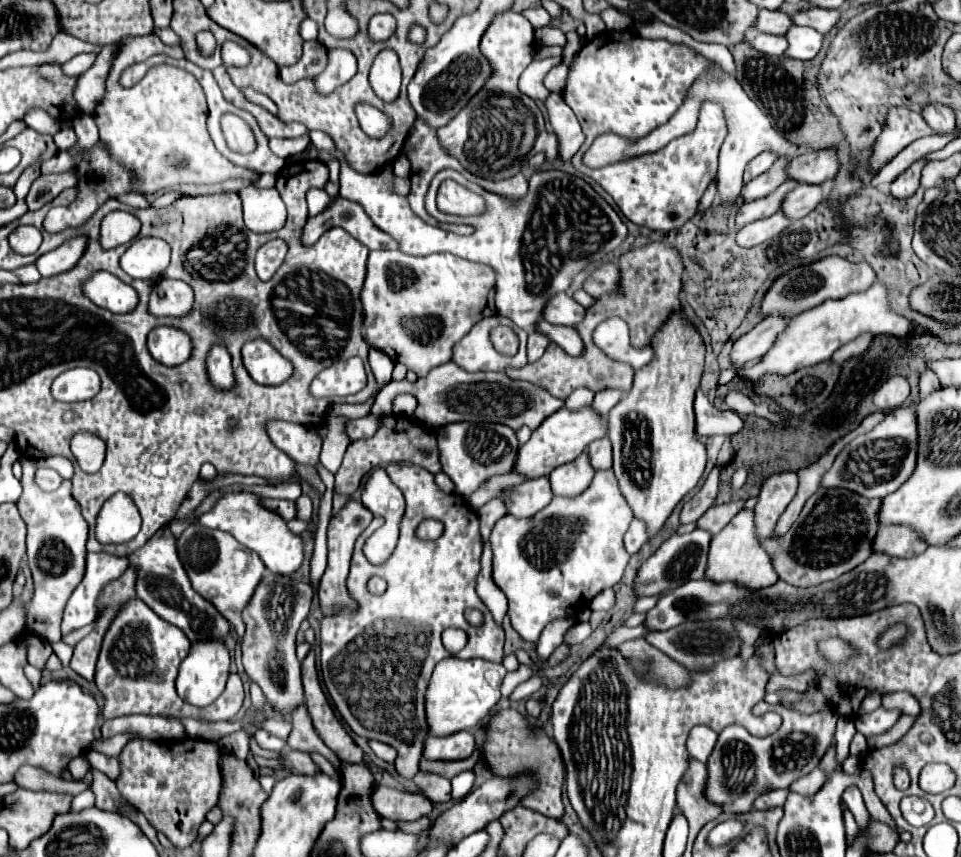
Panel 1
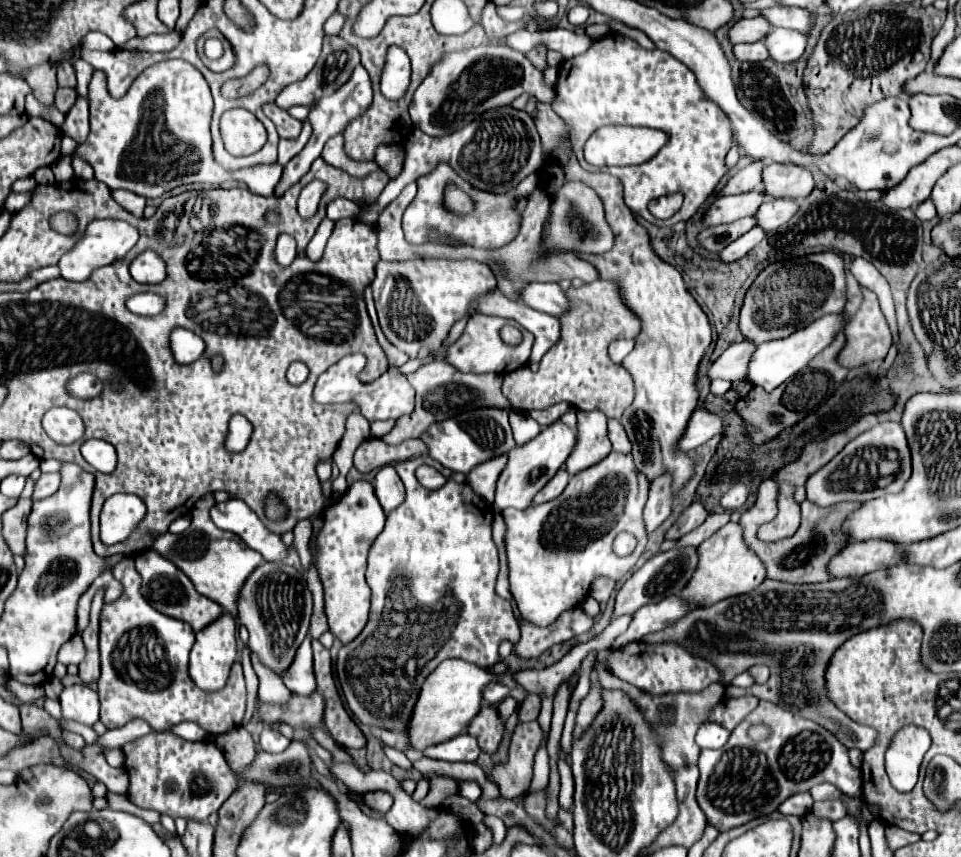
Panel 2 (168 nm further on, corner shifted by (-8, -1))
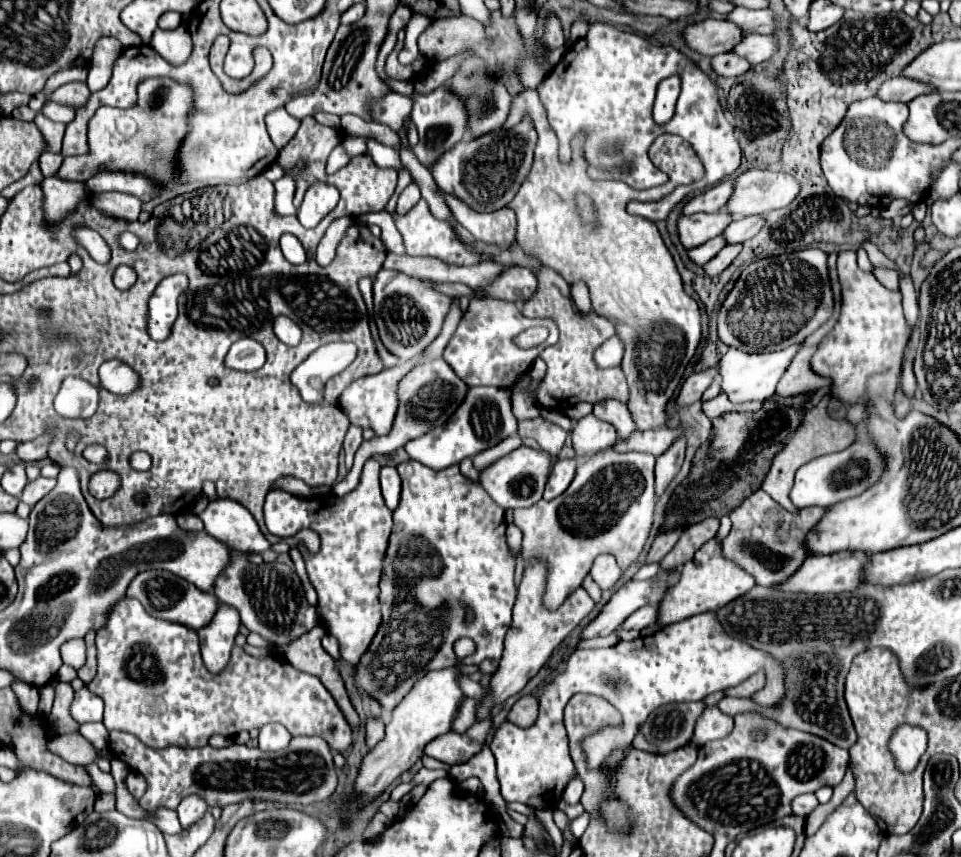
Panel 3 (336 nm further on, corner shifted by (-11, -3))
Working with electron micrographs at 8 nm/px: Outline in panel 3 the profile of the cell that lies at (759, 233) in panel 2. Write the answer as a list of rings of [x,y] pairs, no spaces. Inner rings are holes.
[[[726,245],[714,259],[710,259],[706,265],[704,265],[704,275],[708,277],[716,277],[718,273],[722,273],[730,263],[732,259],[742,251],[742,245]]]

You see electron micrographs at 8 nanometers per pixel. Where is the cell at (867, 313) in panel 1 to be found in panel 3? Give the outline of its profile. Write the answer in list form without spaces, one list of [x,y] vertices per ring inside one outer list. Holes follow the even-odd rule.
[[[792,345],[788,349],[776,351],[776,353],[742,353],[738,349],[728,349],[722,359],[718,361],[718,375],[720,375],[720,391],[728,395],[732,403],[746,403],[746,401],[766,401],[774,395],[776,383],[780,381],[782,373],[786,371],[786,365],[790,363],[790,357],[798,351],[798,345]]]

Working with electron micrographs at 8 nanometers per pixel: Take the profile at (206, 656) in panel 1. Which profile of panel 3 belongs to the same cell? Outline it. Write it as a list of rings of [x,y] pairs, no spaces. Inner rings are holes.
[[[220,603],[216,615],[208,625],[198,629],[202,659],[206,669],[212,673],[220,673],[230,661],[230,651],[234,647],[234,637],[240,627],[240,615],[232,605]]]

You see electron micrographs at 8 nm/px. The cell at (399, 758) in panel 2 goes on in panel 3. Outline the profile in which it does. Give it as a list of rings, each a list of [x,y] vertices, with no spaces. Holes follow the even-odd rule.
[[[382,717],[366,719],[366,745],[374,747],[382,737],[384,737],[384,719]]]

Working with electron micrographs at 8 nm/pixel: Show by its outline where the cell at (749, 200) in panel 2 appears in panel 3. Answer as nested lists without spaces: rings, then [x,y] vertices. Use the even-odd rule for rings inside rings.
[[[720,211],[720,213],[698,213],[698,215],[690,215],[690,217],[680,217],[678,219],[678,237],[684,249],[692,249],[698,247],[714,237],[718,237],[722,233],[722,229],[730,223],[732,219],[728,217],[728,213]]]

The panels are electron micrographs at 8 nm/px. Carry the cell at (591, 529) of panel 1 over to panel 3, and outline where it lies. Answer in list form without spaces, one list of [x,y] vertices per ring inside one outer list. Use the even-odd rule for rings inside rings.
[[[612,449],[600,451],[580,463],[570,489],[556,497],[554,501],[540,499],[536,505],[526,509],[516,509],[514,523],[524,533],[522,539],[522,555],[524,559],[540,557],[548,563],[548,585],[544,595],[544,605],[548,609],[556,609],[562,601],[572,593],[582,579],[588,575],[594,559],[602,553],[612,553],[620,565],[626,569],[640,555],[646,537],[652,527],[652,511],[654,511],[654,455],[650,453],[616,453]]]

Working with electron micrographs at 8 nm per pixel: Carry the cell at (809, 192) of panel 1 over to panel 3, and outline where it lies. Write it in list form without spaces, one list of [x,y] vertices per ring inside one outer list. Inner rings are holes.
[[[742,217],[742,219],[732,221],[722,231],[722,237],[724,237],[726,245],[744,243],[750,237],[754,237],[754,233],[758,233],[758,229],[762,229],[762,225],[764,225],[764,217]]]

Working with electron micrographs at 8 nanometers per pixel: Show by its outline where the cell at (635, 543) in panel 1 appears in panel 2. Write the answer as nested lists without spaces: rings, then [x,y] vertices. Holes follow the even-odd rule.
[[[659,479],[659,487],[649,489],[649,499],[643,511],[645,529],[651,535],[671,513],[671,495],[667,495],[667,487],[663,487],[667,479]]]

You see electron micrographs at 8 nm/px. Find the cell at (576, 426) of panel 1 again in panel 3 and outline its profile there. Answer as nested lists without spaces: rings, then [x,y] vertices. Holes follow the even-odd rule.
[[[518,447],[514,449],[514,453],[508,453],[502,459],[488,465],[486,469],[482,469],[480,485],[502,509],[530,507],[542,499],[542,491],[544,491],[548,473],[550,473],[550,455],[548,453],[538,453],[530,447]]]

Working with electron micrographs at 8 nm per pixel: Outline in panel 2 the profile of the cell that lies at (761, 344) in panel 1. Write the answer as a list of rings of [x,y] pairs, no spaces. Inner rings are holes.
[[[743,339],[733,343],[709,369],[709,379],[727,379],[727,381],[743,381],[747,375],[747,367],[751,355],[755,353],[755,343]]]

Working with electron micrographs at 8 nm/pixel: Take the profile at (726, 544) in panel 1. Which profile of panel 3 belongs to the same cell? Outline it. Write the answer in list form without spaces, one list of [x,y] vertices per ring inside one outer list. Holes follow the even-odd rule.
[[[710,539],[682,567],[678,583],[674,583],[666,591],[666,597],[658,603],[656,625],[670,625],[670,623],[678,623],[682,619],[688,619],[704,611],[718,611],[722,609],[722,605],[734,601],[742,593],[748,593],[752,587],[754,587],[754,577],[750,577],[744,569],[738,569],[732,561],[724,561],[722,551],[720,551],[720,541]]]

